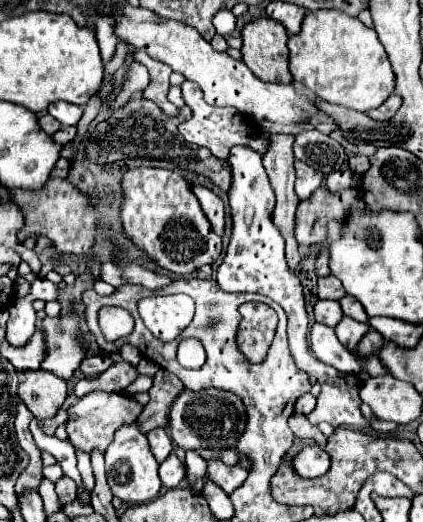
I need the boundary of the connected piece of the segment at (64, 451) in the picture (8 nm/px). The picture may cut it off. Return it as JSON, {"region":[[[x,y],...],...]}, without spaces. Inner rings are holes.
{"region":[[[32,419],[30,421],[30,431],[34,435],[34,441],[36,445],[42,449],[42,451],[48,451],[52,453],[56,459],[58,459],[58,465],[64,469],[64,475],[66,477],[72,477],[77,484],[77,499],[84,503],[90,503],[91,494],[83,488],[82,478],[78,473],[78,467],[76,467],[76,449],[72,447],[70,441],[60,441],[56,437],[50,437],[46,435],[40,427],[38,427],[38,421]]]}

